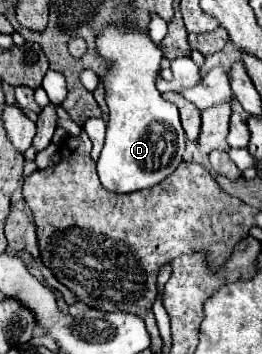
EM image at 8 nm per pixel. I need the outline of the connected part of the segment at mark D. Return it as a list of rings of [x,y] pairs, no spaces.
[[[124,26],[104,28],[96,44],[98,52],[110,62],[110,72],[104,76],[110,120],[106,126],[106,142],[98,158],[100,182],[108,192],[116,194],[152,188],[178,168],[186,142],[178,108],[164,100],[154,86],[162,52],[152,44],[146,32]]]

